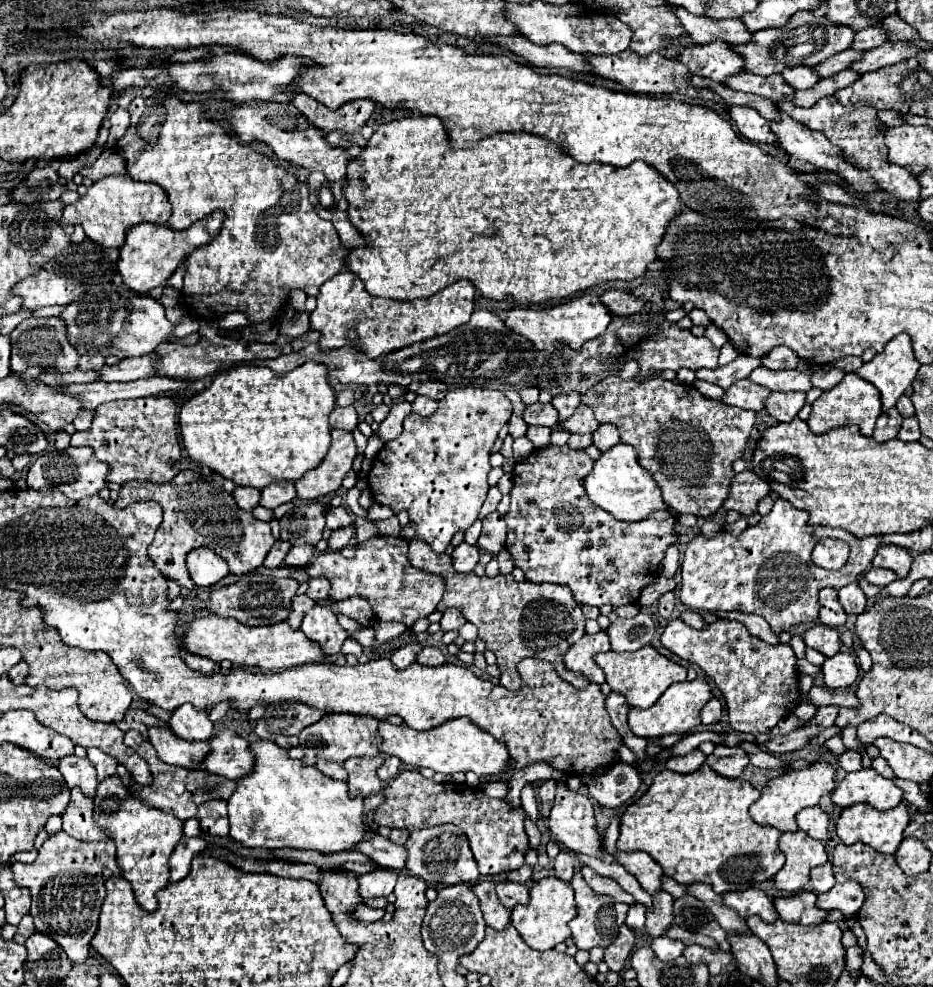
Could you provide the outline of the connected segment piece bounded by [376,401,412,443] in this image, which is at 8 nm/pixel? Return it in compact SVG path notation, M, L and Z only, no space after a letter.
M398 401L392 405L388 417L380 423L380 429L376 431L376 435L380 437L382 443L388 443L402 433L402 421L410 411L412 411L412 405L408 401Z

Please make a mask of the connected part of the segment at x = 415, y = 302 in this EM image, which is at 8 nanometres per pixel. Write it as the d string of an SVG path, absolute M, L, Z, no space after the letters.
M340 271L320 287L318 307L310 313L310 329L320 333L318 347L324 351L354 345L368 357L380 357L408 345L444 335L468 323L474 311L474 295L474 285L468 279L462 279L428 299L382 299L368 295L360 277L356 277L352 271Z

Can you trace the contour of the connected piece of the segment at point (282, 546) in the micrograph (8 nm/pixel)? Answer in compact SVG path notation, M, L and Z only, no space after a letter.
M280 539L280 541L276 541L276 543L272 545L272 549L270 549L268 557L264 559L264 567L268 567L268 569L276 569L276 567L280 567L290 547L292 547L292 545L290 545L288 541L282 541L282 539Z

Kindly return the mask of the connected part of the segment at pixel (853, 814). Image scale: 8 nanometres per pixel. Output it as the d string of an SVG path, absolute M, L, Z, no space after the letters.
M858 803L858 805L842 809L840 819L836 821L836 835L840 837L840 841L844 845L854 845L856 841L862 841L880 853L894 855L900 841L904 839L902 833L906 829L908 821L910 821L910 815L908 815L908 809L904 805L898 805L894 809L888 809L888 811L878 811L878 809L872 809L870 805Z

